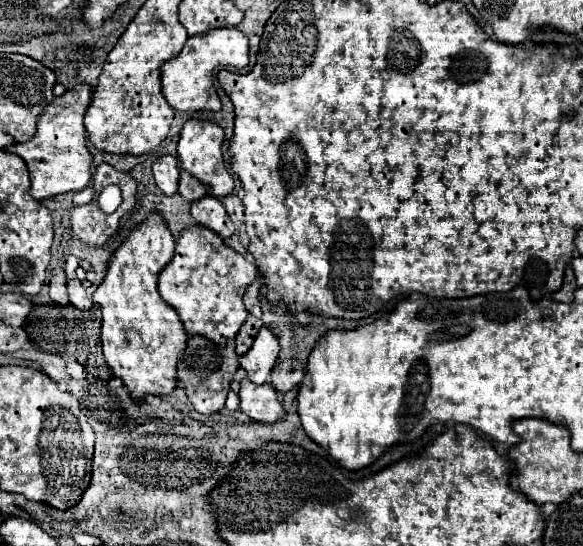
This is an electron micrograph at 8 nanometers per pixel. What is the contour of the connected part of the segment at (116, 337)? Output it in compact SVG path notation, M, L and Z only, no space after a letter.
M153 210L149 218L137 224L129 232L129 236L119 244L119 248L111 252L105 278L93 292L93 300L99 302L103 312L103 326L101 326L103 356L111 366L113 374L123 380L123 384L129 388L135 400L141 400L147 394L171 394L177 380L177 360L185 350L187 332L181 326L181 320L173 310L173 306L169 306L157 292L159 270L163 270L163 266L173 258L173 252L175 252L175 238L167 222L163 220L161 212Z

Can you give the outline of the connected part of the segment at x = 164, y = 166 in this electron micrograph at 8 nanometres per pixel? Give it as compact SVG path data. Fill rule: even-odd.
M171 154L161 156L153 164L153 178L155 178L155 182L157 182L157 186L161 188L163 194L167 194L167 196L177 194L177 178L179 178L177 158L171 156Z

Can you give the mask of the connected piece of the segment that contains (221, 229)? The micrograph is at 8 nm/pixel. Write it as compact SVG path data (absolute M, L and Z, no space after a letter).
M205 196L191 204L191 216L205 228L219 234L223 240L227 240L235 228L233 222L225 210L225 206L215 196Z

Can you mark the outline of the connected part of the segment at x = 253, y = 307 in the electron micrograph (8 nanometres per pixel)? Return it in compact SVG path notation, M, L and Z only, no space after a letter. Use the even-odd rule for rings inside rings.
M253 284L253 286L249 286L247 288L247 292L245 292L245 308L251 312L251 314L255 314L255 316L261 316L261 308L259 308L259 296L257 296L259 292L257 292L257 286Z

